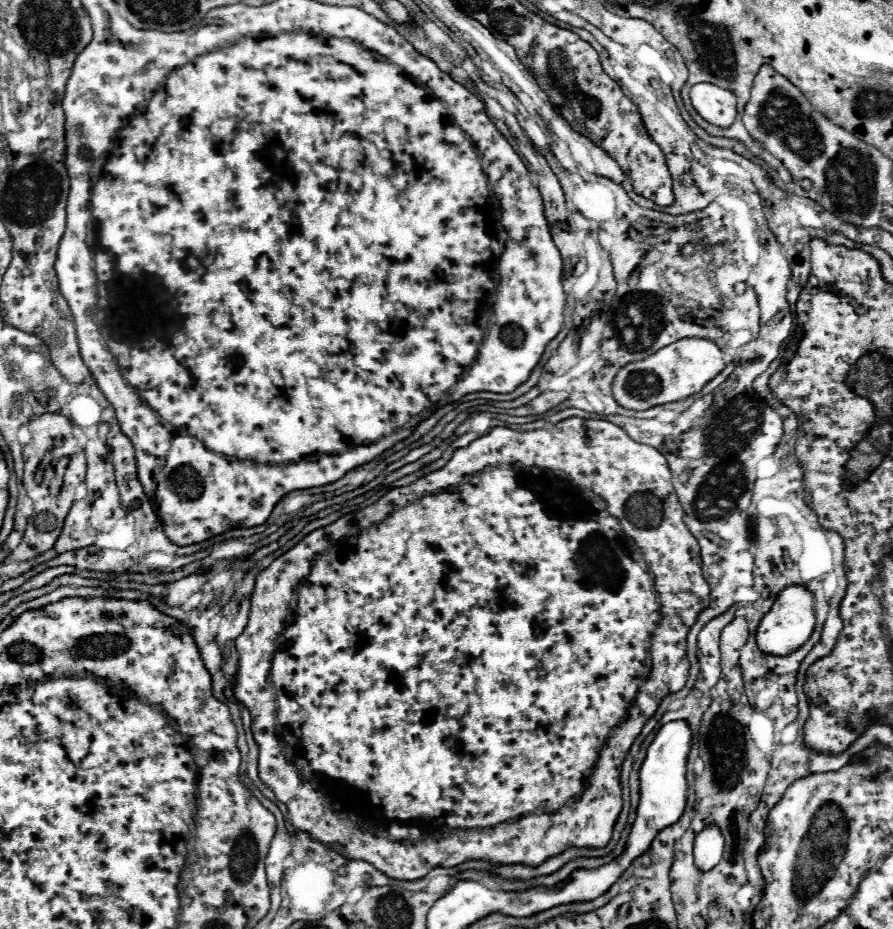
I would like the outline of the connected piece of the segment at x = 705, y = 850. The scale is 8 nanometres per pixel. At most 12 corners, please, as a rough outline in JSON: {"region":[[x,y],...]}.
{"region":[[716,824],[696,834],[694,854],[700,870],[722,860],[724,836]]}

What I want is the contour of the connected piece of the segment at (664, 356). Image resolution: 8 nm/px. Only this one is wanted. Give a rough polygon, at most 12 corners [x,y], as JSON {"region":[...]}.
{"region":[[706,338],[626,364],[614,400],[648,410],[702,390],[726,366]]}

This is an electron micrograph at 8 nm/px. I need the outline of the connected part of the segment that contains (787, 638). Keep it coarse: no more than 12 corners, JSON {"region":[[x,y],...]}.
{"region":[[786,586],[760,620],[766,654],[790,654],[816,624],[814,594]]}

